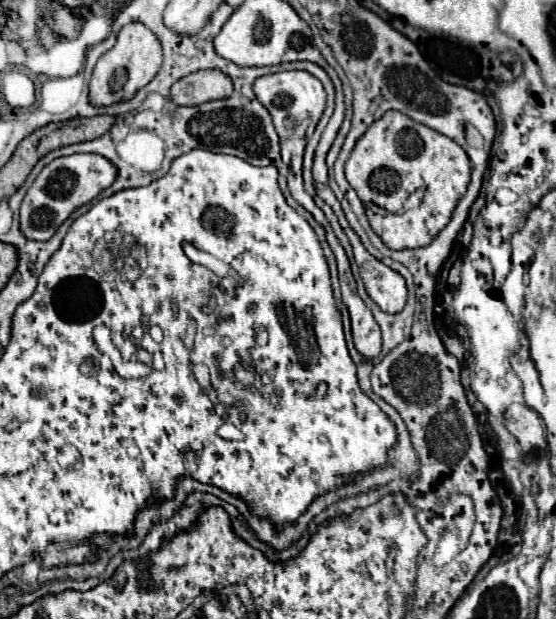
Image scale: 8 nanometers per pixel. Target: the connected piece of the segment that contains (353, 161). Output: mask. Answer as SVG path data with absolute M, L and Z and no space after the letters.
M388 110L356 142L346 162L346 178L362 200L372 230L390 250L420 248L448 224L470 182L470 160L448 136Z

